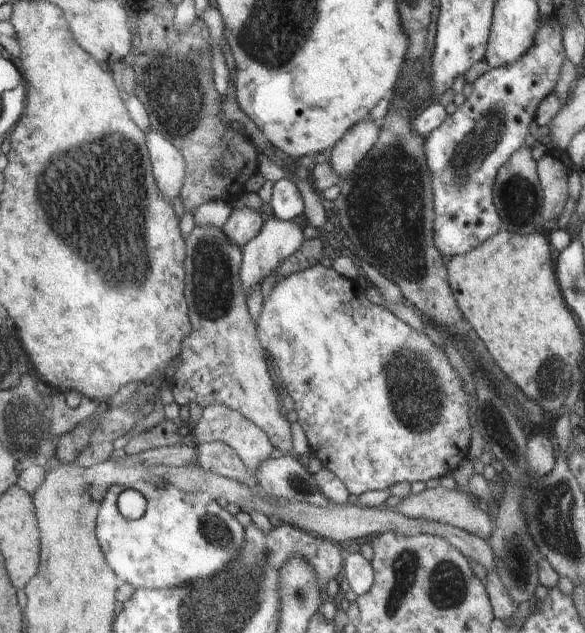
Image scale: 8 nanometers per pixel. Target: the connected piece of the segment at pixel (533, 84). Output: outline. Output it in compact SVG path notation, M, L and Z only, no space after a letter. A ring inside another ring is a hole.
M549 16L538 32L538 38L535 39L535 46L531 47L531 50L521 58L520 61L516 61L513 65L506 65L505 67L498 67L497 69L489 69L485 75L479 76L473 82L472 94L465 98L464 103L457 108L456 112L452 115L447 115L446 120L442 124L435 128L425 139L425 157L430 158L430 172L433 174L433 187L434 187L434 240L438 242L438 250L441 251L441 255L446 258L452 258L458 255L465 255L470 253L477 246L482 245L488 241L494 234L500 232L502 221L500 220L498 211L494 208L494 202L492 202L492 182L498 174L498 169L504 166L508 159L522 146L524 142L524 136L526 136L526 124L534 118L536 114L536 108L544 98L546 98L556 86L556 80L558 80L558 72L560 72L560 66L564 62L564 43L561 37L561 25L559 24L559 18L555 16Z

